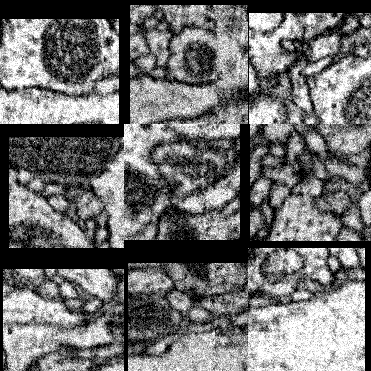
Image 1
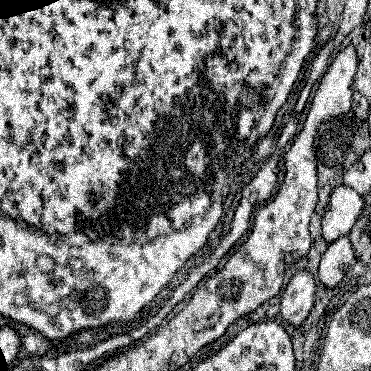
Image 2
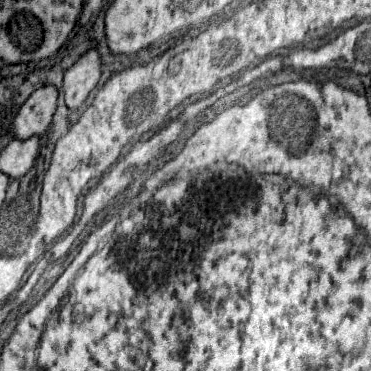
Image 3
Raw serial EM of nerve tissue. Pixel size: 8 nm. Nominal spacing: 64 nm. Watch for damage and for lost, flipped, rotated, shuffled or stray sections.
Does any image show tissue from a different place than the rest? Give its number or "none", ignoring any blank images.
1

